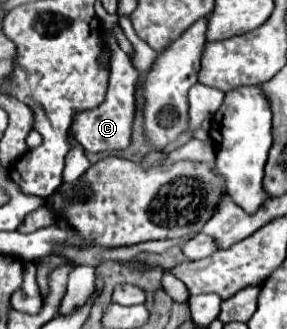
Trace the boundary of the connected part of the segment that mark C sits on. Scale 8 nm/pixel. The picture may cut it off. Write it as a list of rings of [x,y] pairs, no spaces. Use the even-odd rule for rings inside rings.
[[[107,32],[111,38],[111,46],[115,46],[115,58],[111,60],[111,76],[109,76],[109,88],[103,104],[99,104],[93,110],[79,112],[73,118],[71,130],[77,142],[83,144],[85,152],[111,152],[111,150],[123,150],[131,144],[131,124],[133,124],[133,110],[135,110],[135,82],[139,72],[131,66],[129,56],[115,44],[115,38]]]

